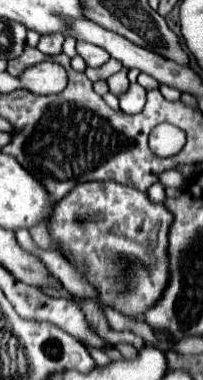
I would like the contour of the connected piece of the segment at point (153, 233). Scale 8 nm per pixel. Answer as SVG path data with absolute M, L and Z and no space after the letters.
M92 181L92 183L80 183L78 187L74 187L74 191L70 191L64 199L60 199L54 209L52 209L52 215L48 219L48 231L52 235L52 239L56 241L56 245L60 247L62 255L86 277L86 281L96 289L98 293L98 301L108 305L108 307L114 307L118 313L130 317L130 319L142 319L144 317L144 311L148 311L164 293L168 281L170 281L170 263L168 263L168 231L170 231L170 225L172 225L174 217L172 213L164 207L164 203L154 203L146 193L134 189L134 187L128 187L128 185L118 185L114 181Z

